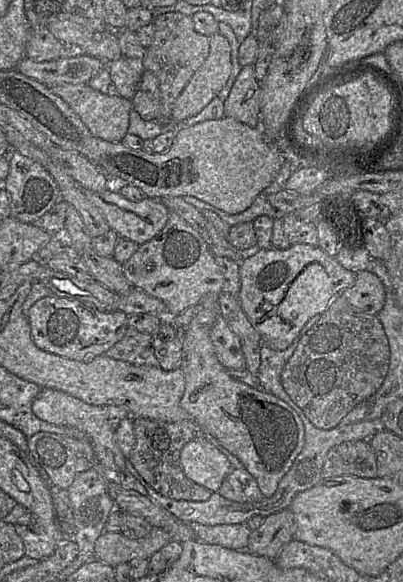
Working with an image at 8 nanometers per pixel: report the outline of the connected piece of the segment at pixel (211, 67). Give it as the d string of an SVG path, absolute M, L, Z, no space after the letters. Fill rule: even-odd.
M218 32L209 36L209 55L176 99L171 123L200 113L226 85L232 70L229 41Z

